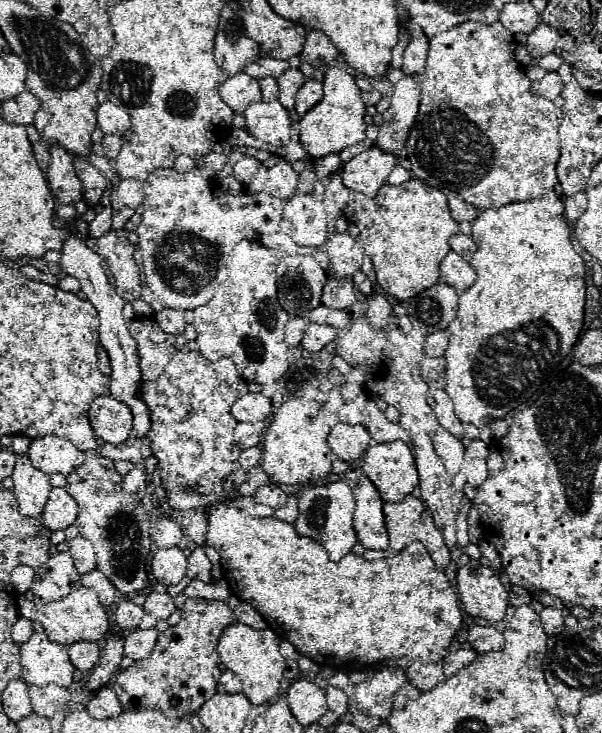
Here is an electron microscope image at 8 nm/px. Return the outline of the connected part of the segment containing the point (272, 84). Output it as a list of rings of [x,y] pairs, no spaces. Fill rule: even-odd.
[[[274,77],[260,79],[260,89],[262,89],[262,99],[278,97],[278,81]]]

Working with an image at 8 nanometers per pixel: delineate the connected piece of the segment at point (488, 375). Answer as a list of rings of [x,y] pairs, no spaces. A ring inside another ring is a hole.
[[[548,191],[540,199],[530,199],[530,201],[522,201],[522,203],[510,203],[510,205],[498,207],[498,209],[486,209],[472,223],[472,239],[478,245],[478,251],[470,259],[470,265],[476,269],[478,279],[476,279],[476,283],[470,289],[458,293],[458,315],[452,321],[452,325],[448,325],[450,341],[448,341],[448,347],[446,347],[446,353],[444,353],[444,359],[446,359],[446,387],[444,389],[446,389],[448,397],[452,399],[452,407],[454,407],[456,417],[462,423],[470,423],[470,425],[476,425],[480,429],[490,419],[504,419],[506,415],[514,413],[520,405],[524,405],[526,399],[532,397],[532,393],[538,391],[538,387],[540,387],[544,375],[548,373],[548,369],[552,369],[556,363],[560,363],[570,353],[570,349],[574,347],[584,322],[586,266],[582,257],[572,249],[570,227],[566,225],[566,219],[564,219],[564,203],[554,191]]]

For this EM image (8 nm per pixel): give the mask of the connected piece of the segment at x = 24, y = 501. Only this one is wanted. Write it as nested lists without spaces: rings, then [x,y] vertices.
[[[26,455],[16,457],[16,467],[12,473],[14,495],[18,499],[18,509],[26,517],[38,517],[48,501],[50,483],[48,475],[36,467],[32,467]]]

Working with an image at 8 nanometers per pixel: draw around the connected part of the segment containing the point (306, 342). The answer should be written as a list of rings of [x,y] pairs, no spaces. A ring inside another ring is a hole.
[[[308,323],[308,329],[304,331],[302,337],[302,347],[310,353],[316,353],[324,349],[330,341],[334,341],[336,329],[330,325],[318,325],[318,323]]]

